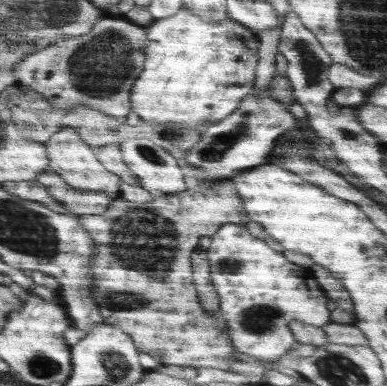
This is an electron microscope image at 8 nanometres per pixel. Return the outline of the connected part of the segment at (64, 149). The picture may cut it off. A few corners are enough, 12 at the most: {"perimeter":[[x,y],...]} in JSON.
{"perimeter":[[76,130],[46,142],[48,170],[72,188],[118,192],[108,172]]}

